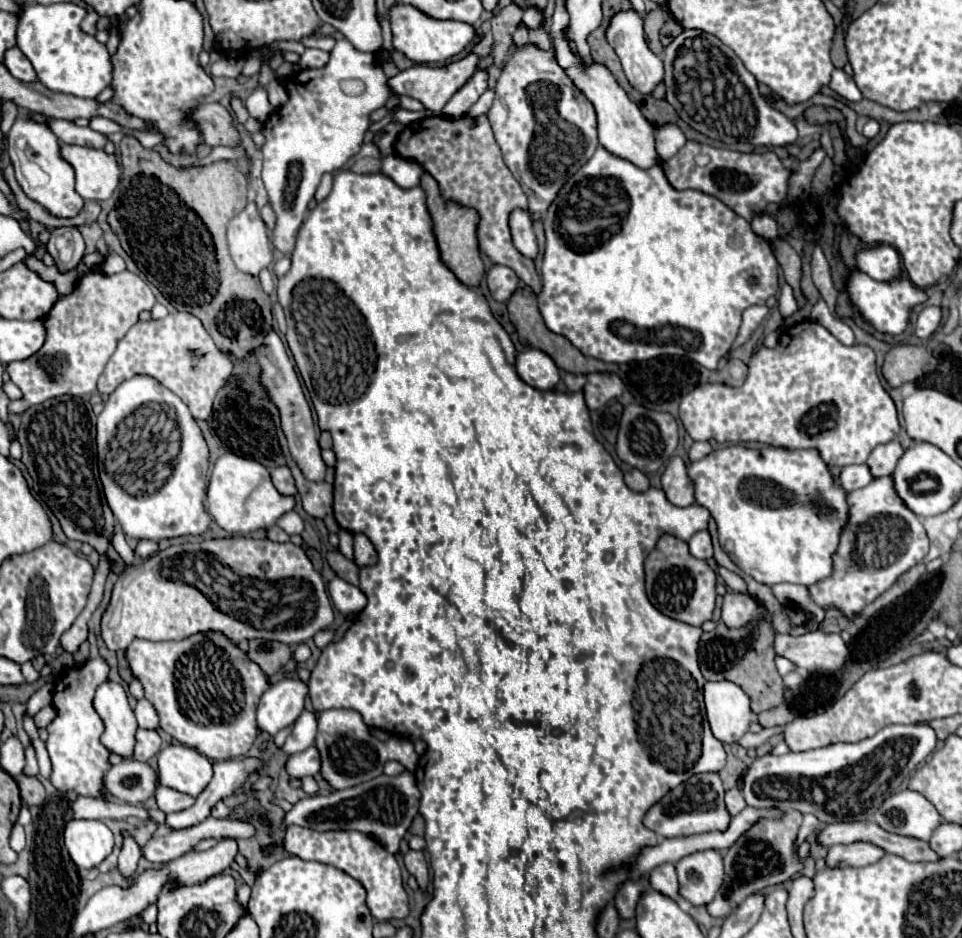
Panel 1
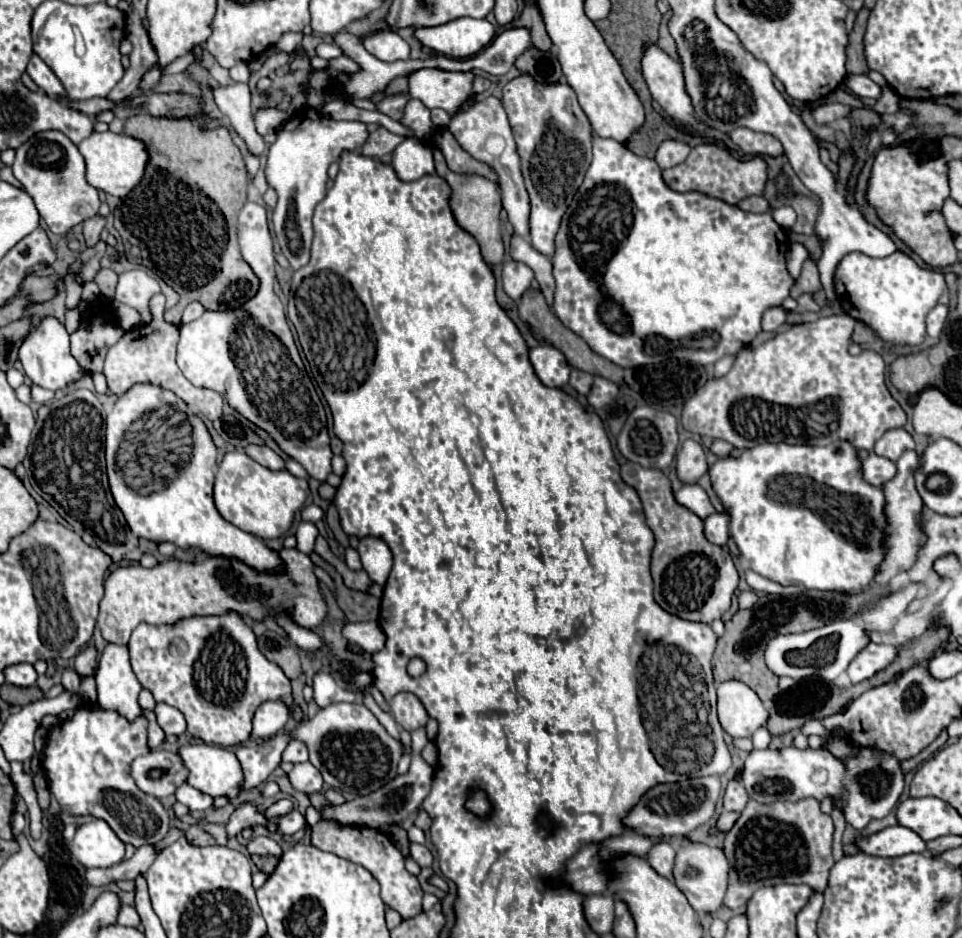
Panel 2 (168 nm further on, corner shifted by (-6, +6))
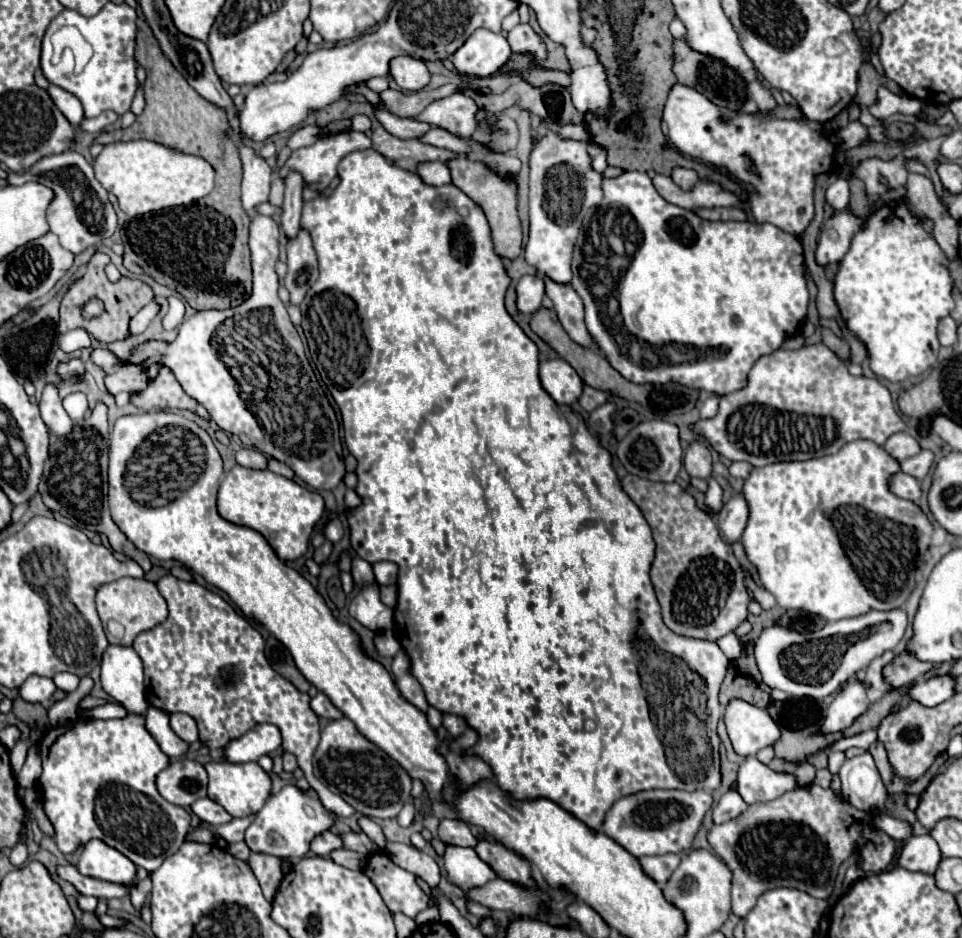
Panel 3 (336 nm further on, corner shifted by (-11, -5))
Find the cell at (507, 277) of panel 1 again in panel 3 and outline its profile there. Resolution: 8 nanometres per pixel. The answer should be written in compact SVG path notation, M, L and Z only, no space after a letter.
M523 276L517 282L517 308L523 314L533 314L541 306L541 298L545 294L545 284L537 276Z

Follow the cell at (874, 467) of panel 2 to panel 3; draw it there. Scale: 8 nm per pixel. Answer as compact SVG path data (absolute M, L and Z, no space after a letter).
M897 472L889 478L889 490L905 500L917 500L921 496L919 482L913 476L907 476L903 472Z

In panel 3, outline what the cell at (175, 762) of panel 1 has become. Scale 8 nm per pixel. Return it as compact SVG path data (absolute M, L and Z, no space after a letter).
M207 762L205 770L209 774L207 784L207 796L221 804L233 818L245 818L253 812L259 812L271 792L271 780L269 774L265 774L257 762Z

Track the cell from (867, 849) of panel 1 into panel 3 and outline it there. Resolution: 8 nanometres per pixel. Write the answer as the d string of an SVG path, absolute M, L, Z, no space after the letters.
M923 834L923 836L911 836L903 840L897 864L911 872L933 874L939 860L941 860L941 852L937 842L929 834Z

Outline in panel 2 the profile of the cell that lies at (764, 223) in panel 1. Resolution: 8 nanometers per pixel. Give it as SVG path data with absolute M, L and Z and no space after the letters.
M788 205L774 209L772 215L774 215L774 221L776 221L780 227L784 227L784 229L792 229L792 225L796 223L796 213L794 213L794 209L788 207Z

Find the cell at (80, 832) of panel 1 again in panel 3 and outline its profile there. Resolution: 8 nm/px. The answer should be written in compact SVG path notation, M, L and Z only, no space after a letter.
M91 840L83 846L77 870L85 876L131 886L135 884L135 864L103 840Z

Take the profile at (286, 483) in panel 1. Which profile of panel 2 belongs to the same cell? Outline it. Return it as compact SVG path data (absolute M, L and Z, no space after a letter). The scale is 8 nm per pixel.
M248 445L244 451L246 451L248 457L252 457L254 461L258 461L260 465L264 465L264 467L268 467L268 469L274 469L274 471L284 469L284 459L282 459L280 455L276 455L276 453L274 453L272 449L268 449L268 447Z

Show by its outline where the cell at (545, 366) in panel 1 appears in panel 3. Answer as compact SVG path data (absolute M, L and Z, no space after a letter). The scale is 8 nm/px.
M561 358L547 360L539 366L539 378L543 388L557 404L573 404L581 396L583 380Z

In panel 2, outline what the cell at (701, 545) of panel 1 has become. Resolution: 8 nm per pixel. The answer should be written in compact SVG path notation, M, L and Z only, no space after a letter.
M726 511L722 513L712 513L710 517L706 517L704 521L704 533L708 537L708 541L716 543L716 545L726 545L728 537L730 537L730 515Z

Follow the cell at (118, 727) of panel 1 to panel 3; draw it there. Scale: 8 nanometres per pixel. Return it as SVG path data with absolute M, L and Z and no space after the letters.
M107 646L101 660L101 686L129 714L145 714L143 662L133 648Z

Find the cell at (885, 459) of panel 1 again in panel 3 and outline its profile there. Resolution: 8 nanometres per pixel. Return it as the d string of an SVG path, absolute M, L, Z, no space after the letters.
M897 432L897 434L893 434L893 436L885 442L883 448L885 448L885 452L887 452L891 458L895 458L897 462L903 462L905 458L911 458L911 456L915 456L915 454L921 452L917 440L915 440L913 436L909 436L907 432Z

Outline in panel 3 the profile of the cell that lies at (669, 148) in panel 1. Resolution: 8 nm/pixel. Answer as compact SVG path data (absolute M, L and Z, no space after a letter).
M673 168L671 172L671 178L675 180L675 184L679 184L681 188L691 188L691 184L697 182L697 172L695 170L689 170L689 168Z

